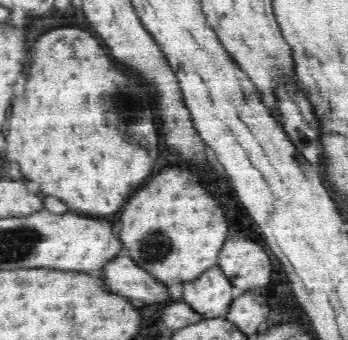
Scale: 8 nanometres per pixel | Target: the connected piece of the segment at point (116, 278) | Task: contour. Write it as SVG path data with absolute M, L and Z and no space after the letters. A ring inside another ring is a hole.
M115 257L101 267L101 281L105 291L119 297L141 299L143 303L157 303L163 299L163 287L153 283L129 257Z

